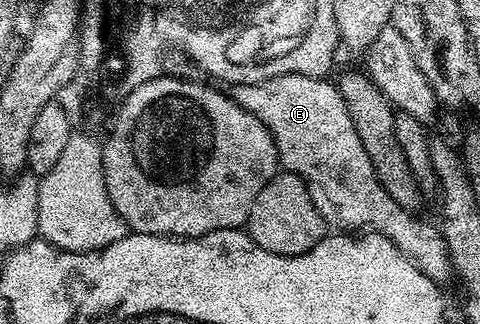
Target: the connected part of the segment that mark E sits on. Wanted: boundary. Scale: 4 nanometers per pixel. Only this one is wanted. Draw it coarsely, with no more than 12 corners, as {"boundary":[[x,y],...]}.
{"boundary":[[289,72],[228,94],[279,165],[446,286],[441,227],[380,186],[338,85]]}

